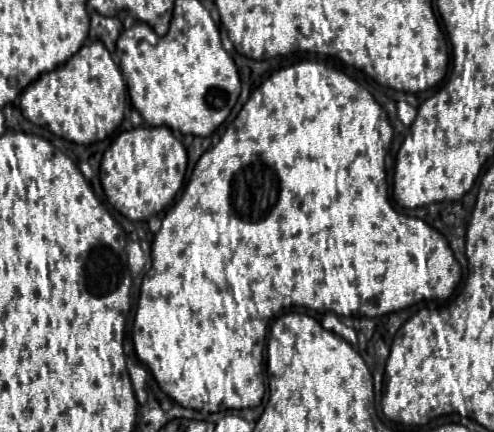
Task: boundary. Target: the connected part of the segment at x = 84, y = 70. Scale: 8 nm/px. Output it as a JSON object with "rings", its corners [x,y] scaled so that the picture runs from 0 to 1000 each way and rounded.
{"rings":[[[184,100],[160,113],[128,155],[83,174],[43,215],[47,271],[71,289],[95,289],[111,313],[184,336],[225,317],[249,280],[257,197],[237,146],[209,100]]]}

